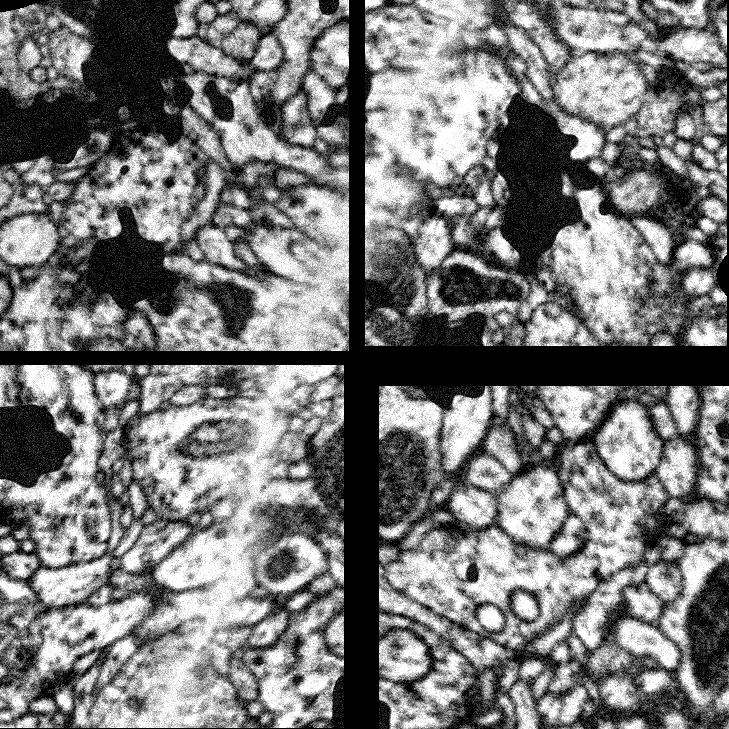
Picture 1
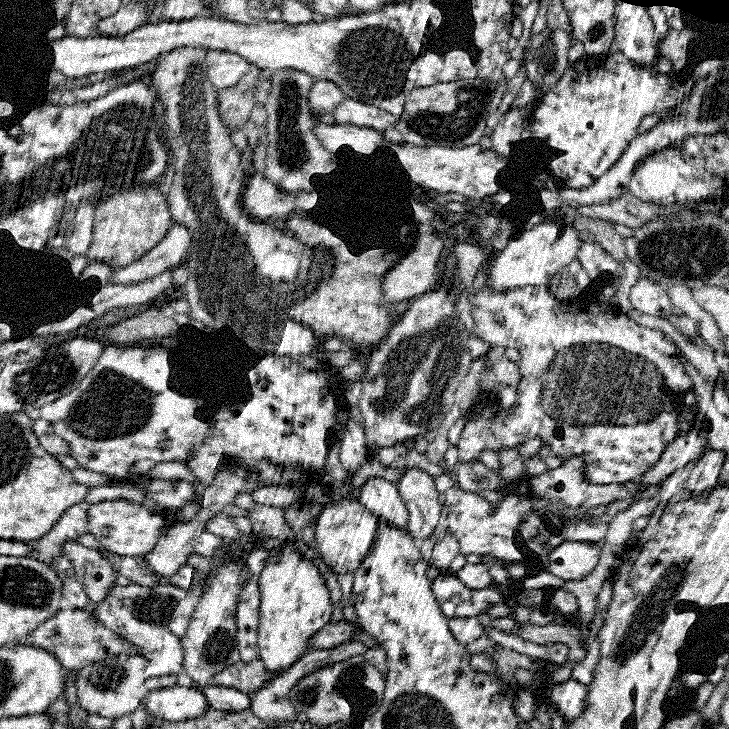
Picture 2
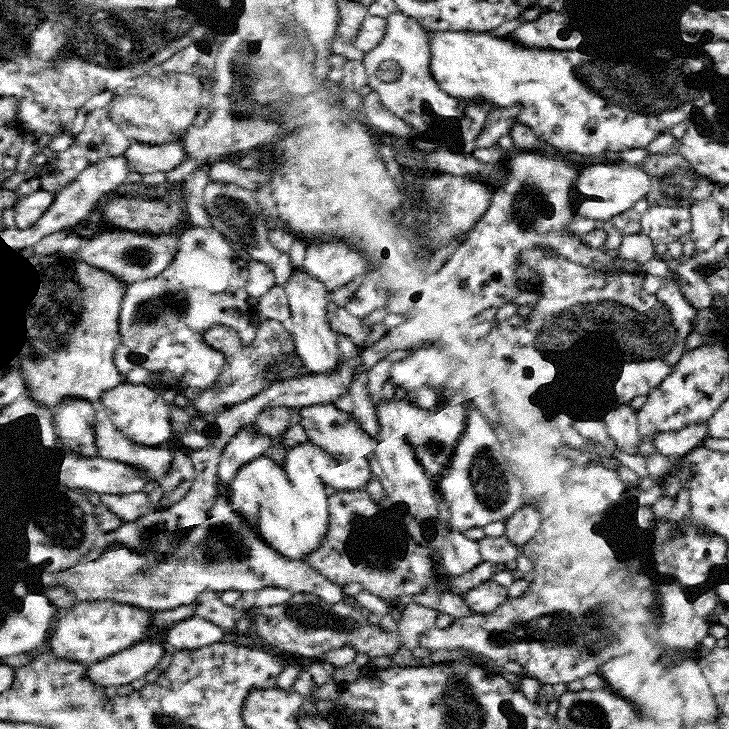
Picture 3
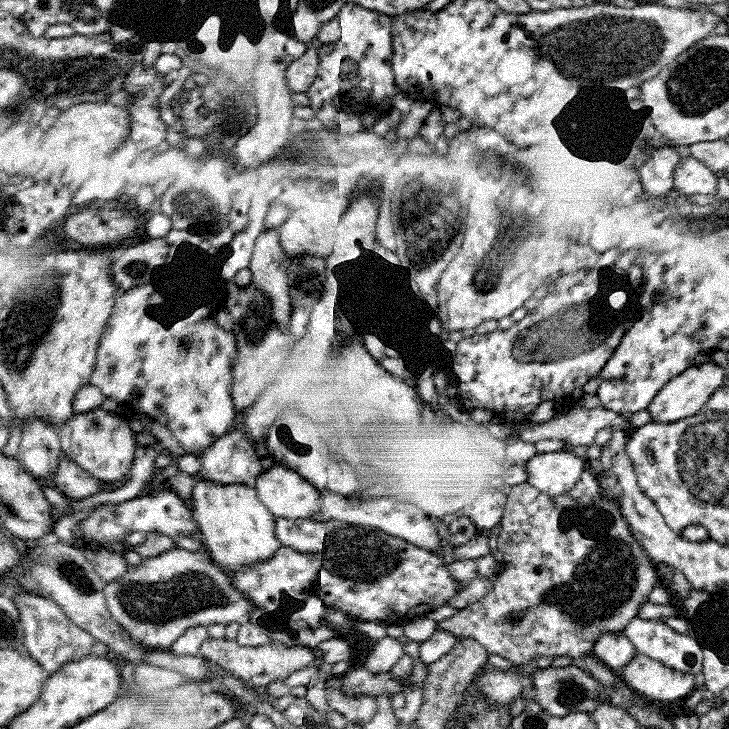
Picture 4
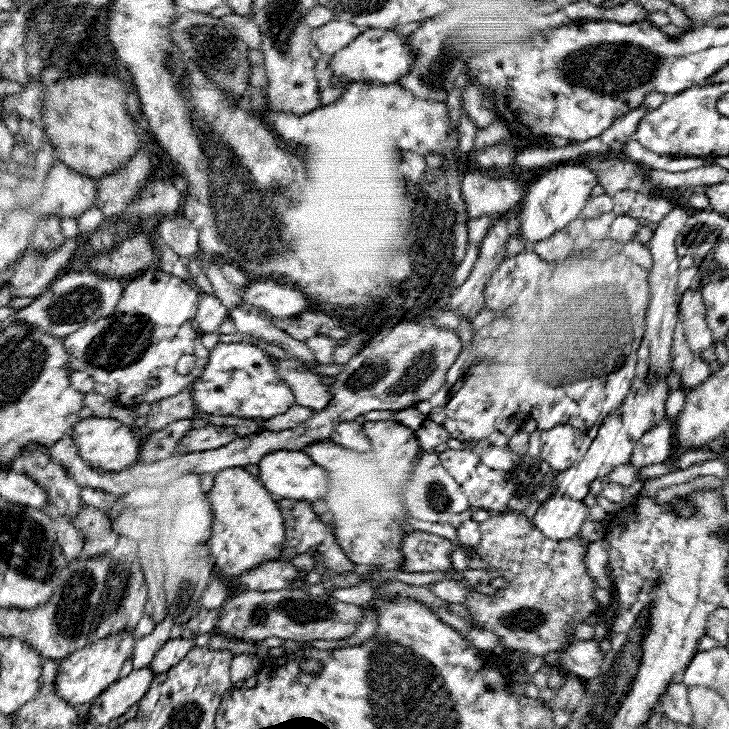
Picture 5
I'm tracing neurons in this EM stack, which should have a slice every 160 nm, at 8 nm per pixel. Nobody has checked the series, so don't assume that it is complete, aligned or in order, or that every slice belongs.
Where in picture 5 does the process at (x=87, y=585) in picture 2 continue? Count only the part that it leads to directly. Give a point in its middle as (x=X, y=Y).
(x=63, y=492)

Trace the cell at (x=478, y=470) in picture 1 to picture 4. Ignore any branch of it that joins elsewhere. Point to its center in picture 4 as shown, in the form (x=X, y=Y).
(x=233, y=460)

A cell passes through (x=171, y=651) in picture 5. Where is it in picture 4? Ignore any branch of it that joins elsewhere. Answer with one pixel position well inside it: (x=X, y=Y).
(x=146, y=678)

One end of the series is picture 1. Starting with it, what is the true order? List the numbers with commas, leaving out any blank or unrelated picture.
1, 4, 3, 5, 2

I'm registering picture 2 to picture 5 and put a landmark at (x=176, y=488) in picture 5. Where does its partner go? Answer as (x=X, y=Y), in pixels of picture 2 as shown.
(x=219, y=533)

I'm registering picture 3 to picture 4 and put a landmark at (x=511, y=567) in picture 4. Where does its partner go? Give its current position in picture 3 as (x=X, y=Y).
(x=531, y=585)

